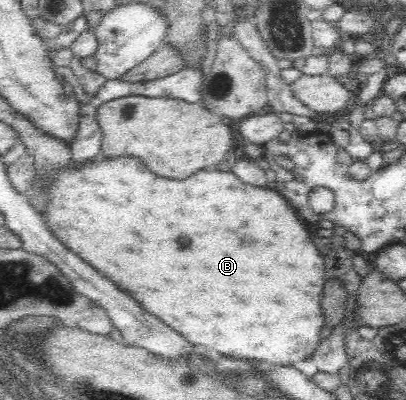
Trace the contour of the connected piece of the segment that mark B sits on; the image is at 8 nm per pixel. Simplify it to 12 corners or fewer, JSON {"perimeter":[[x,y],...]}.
{"perimeter":[[97,155],[48,230],[206,352],[321,342],[322,255],[274,187]]}

